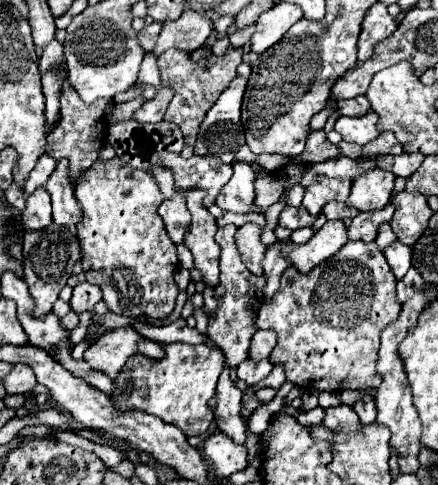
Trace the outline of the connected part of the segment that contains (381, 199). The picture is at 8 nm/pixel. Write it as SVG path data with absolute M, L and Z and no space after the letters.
M378 168L366 170L352 180L352 190L346 204L358 208L360 212L380 210L390 202L392 188L394 176L390 172L380 172Z

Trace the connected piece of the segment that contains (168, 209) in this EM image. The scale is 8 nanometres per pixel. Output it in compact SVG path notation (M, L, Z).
M176 192L176 196L172 200L164 200L164 204L160 206L160 216L164 220L164 228L166 228L166 234L170 236L170 240L174 244L182 244L184 234L188 232L188 224L190 224L184 196L180 192Z

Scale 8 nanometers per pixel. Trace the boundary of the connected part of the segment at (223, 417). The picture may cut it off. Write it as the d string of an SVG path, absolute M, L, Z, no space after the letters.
M224 366L210 408L214 408L214 422L220 432L232 436L236 444L246 442L246 428L240 418L240 400L242 390L230 380L230 370Z

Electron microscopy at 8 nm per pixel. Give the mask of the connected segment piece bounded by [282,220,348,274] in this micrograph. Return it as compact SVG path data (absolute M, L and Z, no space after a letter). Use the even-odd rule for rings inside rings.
M328 220L306 244L294 244L286 242L282 252L284 258L290 262L292 268L306 274L320 262L328 260L332 254L338 252L348 242L346 226L342 220Z

